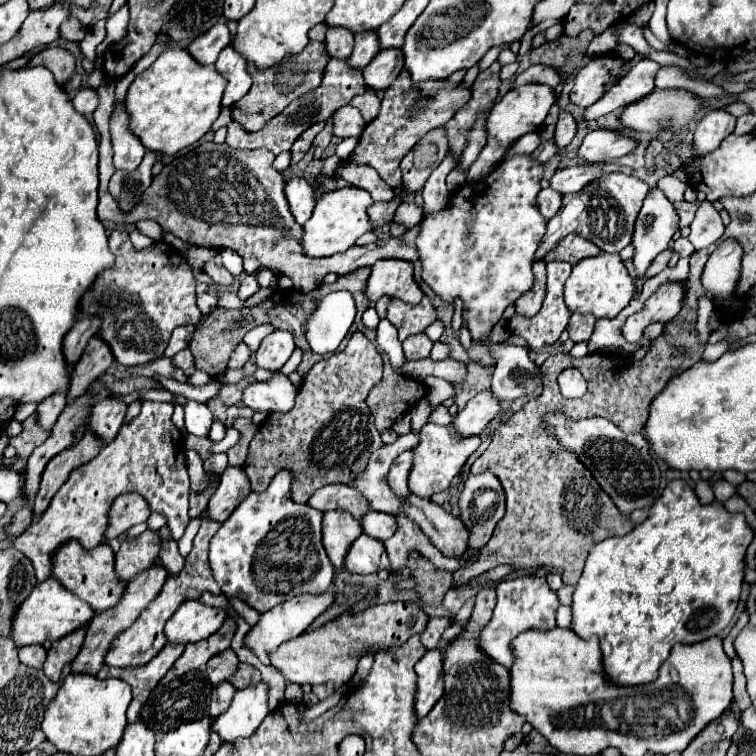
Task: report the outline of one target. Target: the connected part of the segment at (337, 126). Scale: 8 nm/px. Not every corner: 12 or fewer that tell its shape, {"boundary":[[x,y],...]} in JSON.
{"boundary":[[349,104],[333,114],[333,136],[361,136],[365,120]]}

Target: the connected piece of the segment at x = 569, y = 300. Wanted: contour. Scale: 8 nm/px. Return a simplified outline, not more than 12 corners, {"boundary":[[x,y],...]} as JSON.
{"boundary":[[619,254],[583,258],[565,282],[571,312],[615,318],[635,282]]}

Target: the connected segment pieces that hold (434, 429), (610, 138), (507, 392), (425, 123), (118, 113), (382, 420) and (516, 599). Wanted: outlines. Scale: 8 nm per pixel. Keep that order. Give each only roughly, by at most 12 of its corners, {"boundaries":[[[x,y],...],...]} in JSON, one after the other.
{"boundaries":[[[425,424],[409,490],[431,498],[481,444],[451,426]],[[609,128],[585,136],[579,158],[589,164],[633,152],[637,140]],[[487,342],[497,400],[535,398],[545,380],[527,348]],[[445,80],[385,90],[345,162],[401,188],[403,156],[471,92]],[[125,106],[111,116],[113,162],[117,170],[133,172],[145,150],[129,130]],[[385,360],[369,392],[379,432],[425,396],[421,380],[401,376]],[[543,574],[497,584],[479,650],[509,668],[509,642],[555,628],[557,594]]]}

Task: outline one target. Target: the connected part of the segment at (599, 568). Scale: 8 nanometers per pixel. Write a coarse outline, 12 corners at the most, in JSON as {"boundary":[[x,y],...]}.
{"boundary":[[671,480],[589,550],[571,630],[659,678],[731,624],[753,530]]}

